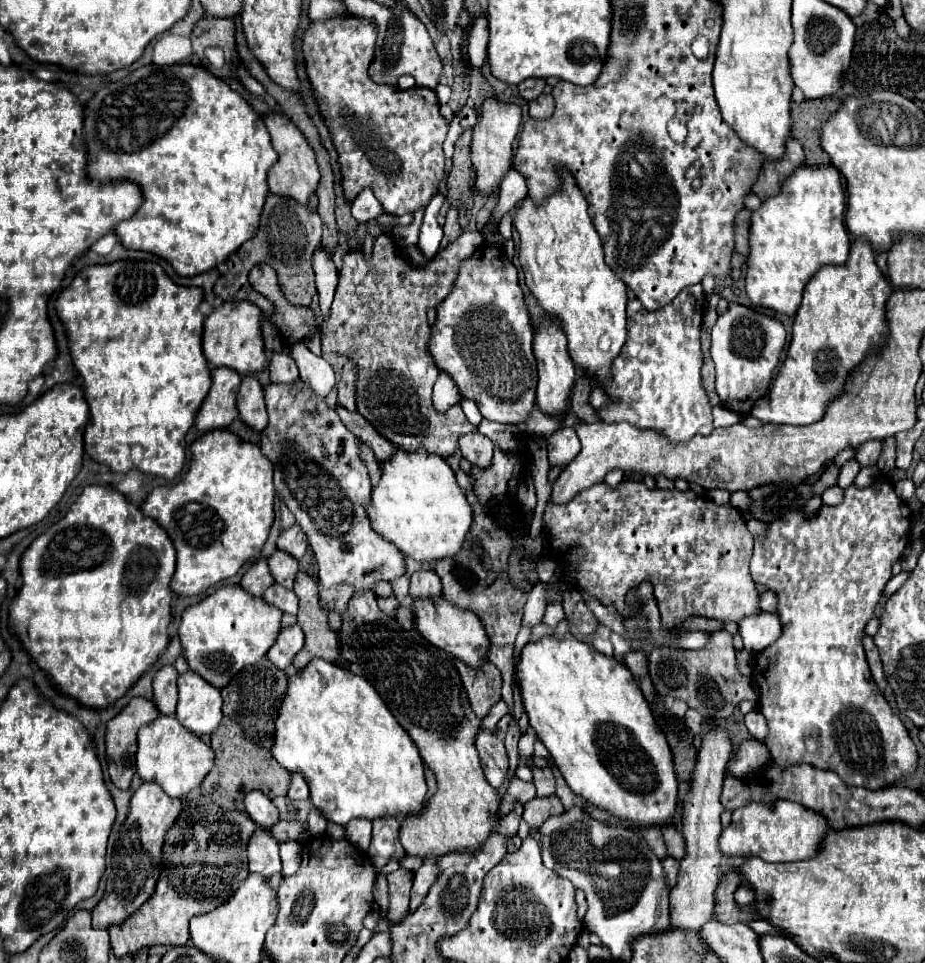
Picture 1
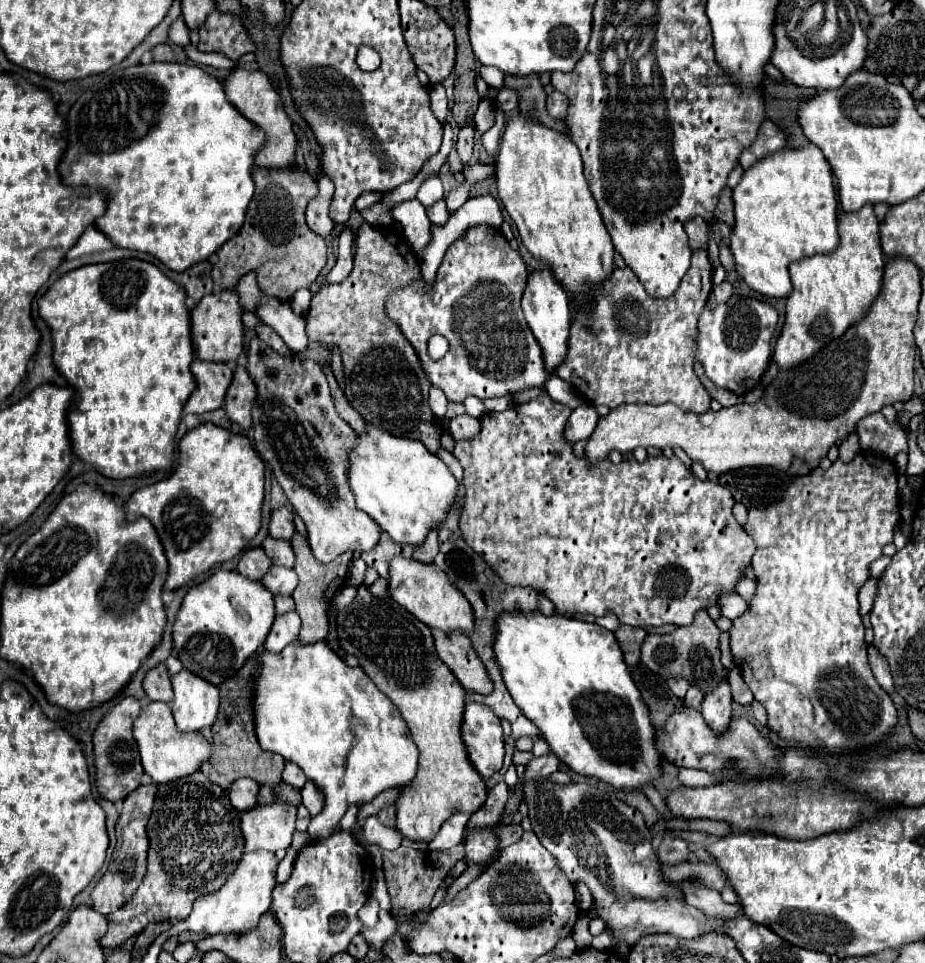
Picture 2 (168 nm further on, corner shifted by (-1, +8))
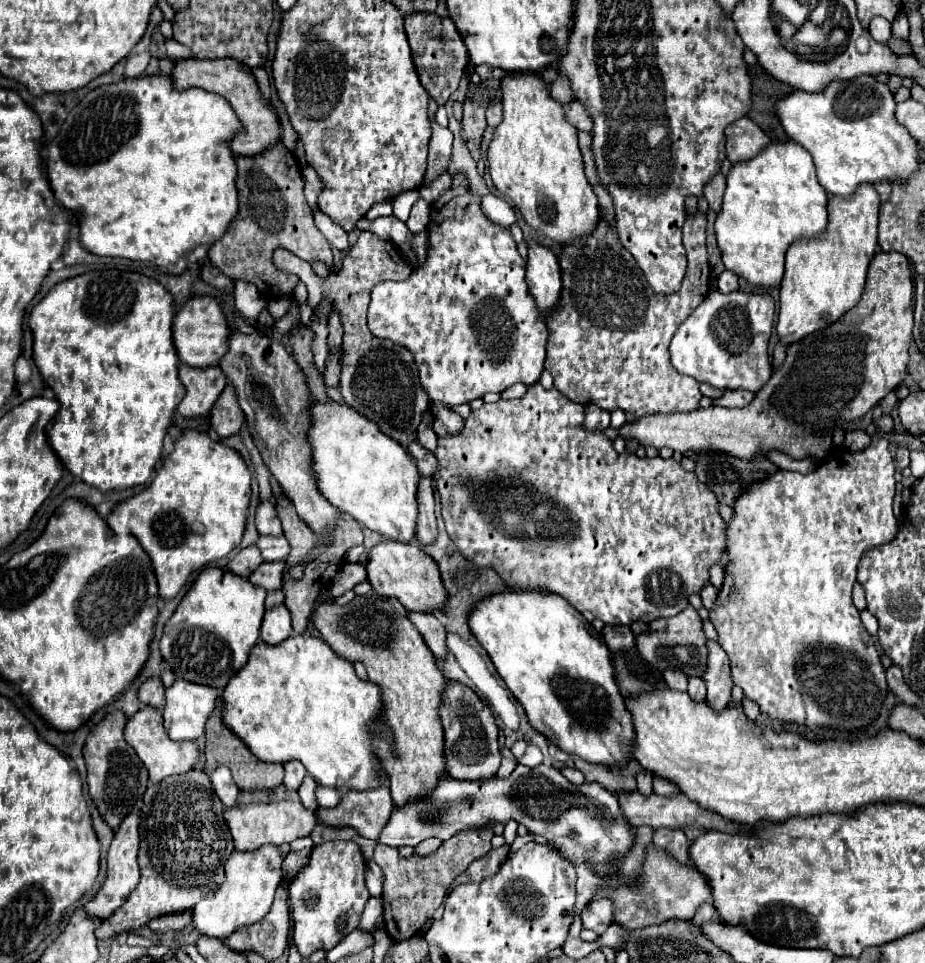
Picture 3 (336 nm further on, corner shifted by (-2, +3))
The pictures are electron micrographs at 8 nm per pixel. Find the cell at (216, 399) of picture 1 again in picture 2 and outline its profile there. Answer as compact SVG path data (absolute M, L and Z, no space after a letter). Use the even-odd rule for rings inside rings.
M194 359L190 371L196 379L196 389L184 405L184 413L206 413L224 405L226 389L232 381L232 369L226 363L212 363Z

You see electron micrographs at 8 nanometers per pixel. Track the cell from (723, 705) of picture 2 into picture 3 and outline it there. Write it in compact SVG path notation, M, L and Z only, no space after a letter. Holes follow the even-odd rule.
M709 640L709 664L703 680L707 686L707 704L711 706L713 712L723 712L723 708L731 704L733 678L725 650L711 640Z

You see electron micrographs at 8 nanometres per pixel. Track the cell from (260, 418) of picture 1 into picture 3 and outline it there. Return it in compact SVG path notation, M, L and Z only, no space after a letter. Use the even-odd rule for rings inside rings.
M227 384L219 400L215 402L215 408L211 408L211 426L221 438L227 438L239 434L243 422L245 422L245 414L239 408L237 392L235 388L231 388L231 384Z

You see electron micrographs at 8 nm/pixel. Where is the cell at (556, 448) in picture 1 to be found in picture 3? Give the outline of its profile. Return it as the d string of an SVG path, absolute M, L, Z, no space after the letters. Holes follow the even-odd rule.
M595 404L585 406L585 422L583 428L589 432L603 432L609 426L609 412L603 408L595 408Z

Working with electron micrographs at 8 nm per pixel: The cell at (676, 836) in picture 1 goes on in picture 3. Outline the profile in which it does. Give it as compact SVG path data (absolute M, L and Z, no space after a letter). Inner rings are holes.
M639 774L637 776L637 788L643 796L651 796L653 794L653 778L649 774Z

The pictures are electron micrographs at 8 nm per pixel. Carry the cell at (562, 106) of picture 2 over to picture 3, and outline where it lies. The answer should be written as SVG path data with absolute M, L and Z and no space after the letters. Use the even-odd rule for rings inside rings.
M567 102L563 104L563 110L565 110L565 118L569 124L573 124L577 130L585 130L589 132L591 130L591 118L587 116L585 108L579 104L579 102Z

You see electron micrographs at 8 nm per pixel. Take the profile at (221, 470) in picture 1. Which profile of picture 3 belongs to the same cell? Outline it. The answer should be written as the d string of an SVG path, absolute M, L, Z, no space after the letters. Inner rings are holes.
M185 430L183 436L175 440L173 452L165 456L149 488L121 506L117 504L107 516L107 524L115 534L125 530L137 536L153 560L159 596L169 600L183 588L191 572L225 558L241 544L249 502L251 472L243 456L203 432Z

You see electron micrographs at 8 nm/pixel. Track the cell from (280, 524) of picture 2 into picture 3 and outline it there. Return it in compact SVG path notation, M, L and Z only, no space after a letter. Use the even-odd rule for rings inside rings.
M261 502L255 514L255 524L259 534L263 536L283 536L281 520L277 516L277 508L273 502Z

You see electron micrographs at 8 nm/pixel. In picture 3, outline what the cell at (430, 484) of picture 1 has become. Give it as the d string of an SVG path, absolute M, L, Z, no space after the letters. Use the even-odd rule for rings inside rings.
M315 402L313 410L313 426L309 430L309 440L313 446L313 470L317 476L317 484L321 494L331 500L339 510L349 512L357 522L379 532L383 538L393 538L397 542L411 542L417 532L417 486L419 486L419 470L417 460L397 442L379 432L379 426L365 416L359 416L351 406L343 404L323 404Z

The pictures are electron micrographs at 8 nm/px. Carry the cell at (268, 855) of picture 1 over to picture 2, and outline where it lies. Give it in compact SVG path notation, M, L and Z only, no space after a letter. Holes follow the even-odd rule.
M286 801L274 803L258 803L254 809L244 811L240 817L240 827L244 835L244 851L258 851L266 849L276 853L278 849L286 849L292 843L292 833L296 831L296 807Z

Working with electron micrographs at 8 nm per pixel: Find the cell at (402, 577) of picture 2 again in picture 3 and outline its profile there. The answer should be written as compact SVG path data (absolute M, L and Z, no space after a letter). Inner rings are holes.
M383 540L369 552L367 576L379 596L397 598L409 612L437 612L447 606L447 590L443 586L437 564L417 544L399 544L397 540Z

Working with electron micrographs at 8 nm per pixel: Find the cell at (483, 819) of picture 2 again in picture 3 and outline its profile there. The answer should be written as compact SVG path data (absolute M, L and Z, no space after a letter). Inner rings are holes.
M491 826L467 828L465 832L459 832L457 836L445 840L435 854L423 858L417 854L413 854L411 858L403 858L399 856L397 848L377 844L373 860L381 866L385 874L381 898L383 898L383 920L387 934L395 940L405 940L417 934L433 918L433 912L441 906L455 876L459 876L473 860L485 856L491 850L491 838L493 838Z

